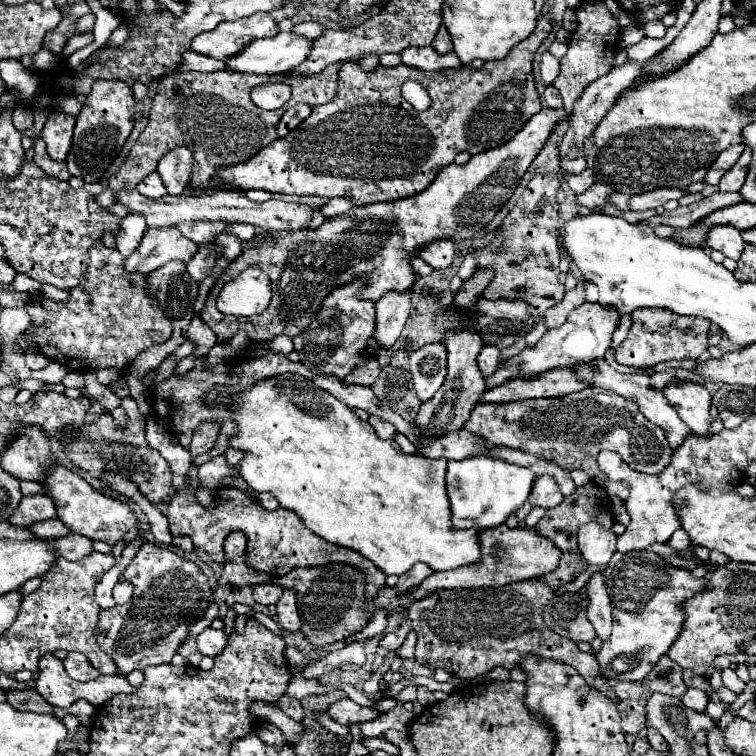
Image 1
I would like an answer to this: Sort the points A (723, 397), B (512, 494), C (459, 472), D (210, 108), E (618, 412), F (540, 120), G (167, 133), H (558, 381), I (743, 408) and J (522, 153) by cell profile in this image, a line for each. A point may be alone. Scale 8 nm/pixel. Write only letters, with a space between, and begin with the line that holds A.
A I
B C
D G
E
F J
H

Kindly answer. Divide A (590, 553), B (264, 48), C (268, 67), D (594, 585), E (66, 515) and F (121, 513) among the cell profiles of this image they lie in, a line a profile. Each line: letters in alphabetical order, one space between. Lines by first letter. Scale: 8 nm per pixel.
A
B C
D
E F

